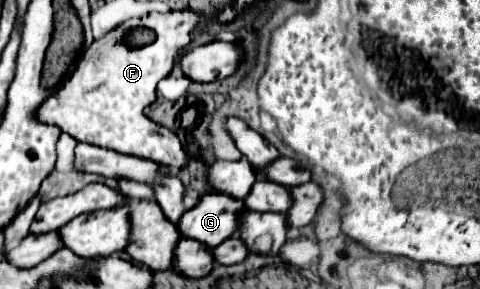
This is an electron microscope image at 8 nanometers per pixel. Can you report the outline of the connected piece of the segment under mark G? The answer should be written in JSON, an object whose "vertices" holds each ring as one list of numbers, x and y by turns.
{"vertices":[[217,193,201,195,197,205,183,213,175,225,181,237,195,239,205,247,217,247,237,231,237,215,245,211,243,201]]}

